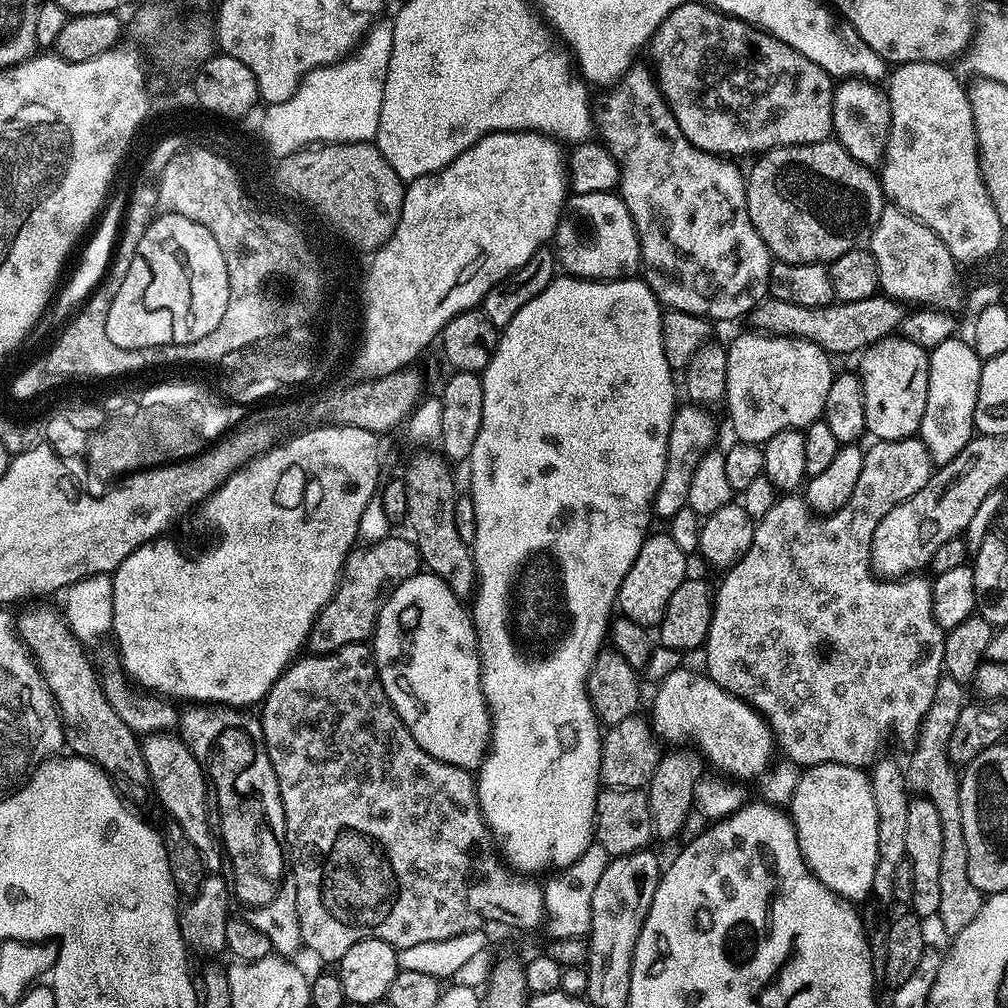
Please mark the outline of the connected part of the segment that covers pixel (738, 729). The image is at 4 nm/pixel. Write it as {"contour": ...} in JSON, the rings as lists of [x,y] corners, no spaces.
{"contour":[[[687,666],[676,668],[667,678],[659,681],[655,688],[656,701],[652,704],[652,712],[656,715],[654,732],[661,741],[669,740],[672,743],[669,745],[672,746],[692,746],[688,744],[697,744],[708,755],[709,762],[718,771],[725,772],[725,774],[720,774],[736,782],[752,780],[755,776],[760,775],[763,777],[769,771],[770,765],[773,763],[774,737],[772,729],[768,727],[768,721],[755,708],[752,708],[737,696],[732,696],[726,690],[722,690],[703,671],[691,672]]]}

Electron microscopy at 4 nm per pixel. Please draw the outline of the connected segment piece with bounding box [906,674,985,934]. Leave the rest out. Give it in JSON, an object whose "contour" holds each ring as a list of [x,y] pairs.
{"contour":[[[946,674],[940,677],[938,690],[934,690],[934,702],[930,702],[930,710],[924,723],[920,726],[920,734],[911,749],[912,757],[906,763],[906,779],[917,793],[923,794],[934,802],[938,816],[942,818],[942,863],[940,864],[939,889],[942,890],[942,902],[938,913],[938,921],[950,934],[957,934],[974,922],[985,897],[970,882],[970,858],[966,854],[966,834],[962,834],[962,806],[960,805],[960,777],[957,769],[948,757],[950,734],[954,734],[954,726],[958,722],[958,714],[962,714],[966,703],[965,685],[951,680]]]}

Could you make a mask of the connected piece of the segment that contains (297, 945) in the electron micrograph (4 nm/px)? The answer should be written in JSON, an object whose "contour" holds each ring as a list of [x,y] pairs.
{"contour":[[[188,706],[185,712],[181,711],[178,716],[178,735],[181,740],[187,744],[188,749],[196,755],[198,762],[204,768],[204,774],[207,783],[210,785],[210,796],[214,801],[214,824],[218,829],[218,840],[222,845],[223,855],[226,857],[226,864],[232,867],[234,882],[231,881],[230,888],[240,900],[240,908],[243,919],[250,922],[250,926],[254,926],[254,930],[260,930],[262,934],[270,940],[270,946],[273,953],[283,958],[292,958],[296,951],[301,951],[302,941],[300,938],[300,923],[298,922],[298,906],[296,905],[296,887],[294,886],[294,878],[290,875],[290,861],[286,855],[286,845],[284,843],[284,811],[282,810],[282,798],[278,790],[278,782],[274,774],[274,766],[268,757],[268,751],[264,745],[264,735],[262,734],[262,726],[259,719],[255,715],[251,716],[251,711],[241,710],[238,708],[229,708],[227,706]]]}

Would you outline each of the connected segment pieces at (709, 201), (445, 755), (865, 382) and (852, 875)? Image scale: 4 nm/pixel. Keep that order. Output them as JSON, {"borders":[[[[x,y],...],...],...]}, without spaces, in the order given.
{"borders":[[[[633,66],[628,69],[624,79],[612,90],[610,96],[604,100],[604,109],[598,112],[598,130],[604,134],[603,143],[608,149],[608,153],[613,156],[620,166],[620,183],[618,185],[618,194],[626,202],[626,206],[630,210],[630,214],[634,218],[636,233],[640,239],[640,259],[642,261],[642,276],[647,284],[652,288],[652,292],[660,301],[665,309],[673,312],[685,312],[686,314],[694,314],[695,316],[703,316],[709,321],[716,320],[736,320],[739,316],[747,317],[752,309],[769,295],[768,291],[768,275],[774,263],[773,257],[770,255],[766,242],[762,242],[762,238],[758,234],[758,230],[754,230],[754,226],[750,222],[750,214],[748,213],[748,203],[746,202],[746,176],[743,171],[739,172],[735,168],[735,163],[729,162],[727,159],[718,157],[713,152],[704,152],[701,148],[696,148],[682,134],[682,130],[678,126],[678,122],[674,118],[674,114],[668,108],[668,103],[664,101],[664,95],[660,92],[660,85],[654,79],[653,73],[647,67]]],[[[421,570],[415,576],[406,578],[406,582],[402,582],[395,588],[390,594],[390,598],[382,606],[375,633],[370,640],[370,647],[382,686],[390,698],[398,718],[402,718],[402,722],[410,730],[410,734],[414,734],[414,742],[418,742],[418,746],[422,746],[422,750],[426,750],[426,754],[430,754],[442,762],[459,768],[476,770],[484,763],[484,758],[488,755],[488,749],[492,743],[492,714],[484,696],[484,686],[480,675],[480,646],[476,642],[476,625],[472,623],[471,611],[464,607],[466,607],[465,601],[459,600],[454,594],[454,590],[450,590],[450,586],[446,586],[446,582],[442,582],[442,578],[438,578],[433,572]]],[[[893,334],[864,349],[859,360],[858,375],[866,406],[867,435],[872,435],[876,440],[907,440],[915,437],[926,410],[928,352],[903,336]]],[[[815,764],[813,768],[804,768],[798,778],[798,786],[794,786],[790,819],[796,827],[798,846],[808,869],[830,891],[853,902],[872,896],[874,866],[878,866],[878,810],[874,807],[872,781],[865,769],[841,764]]]]}

